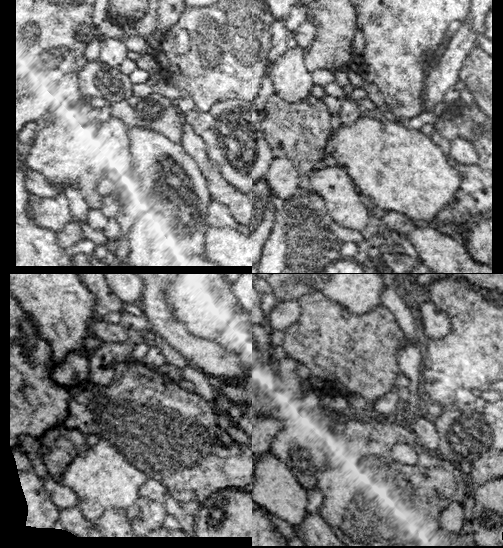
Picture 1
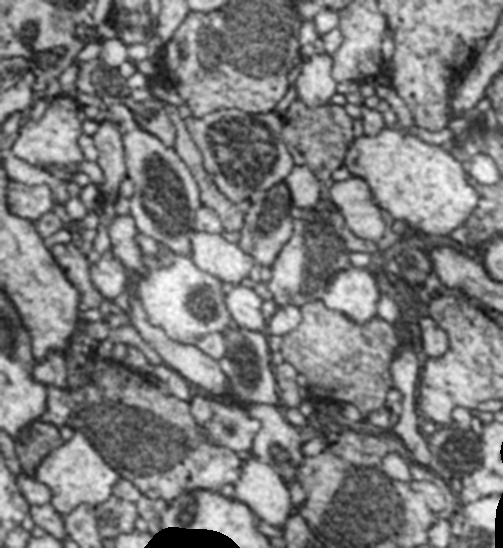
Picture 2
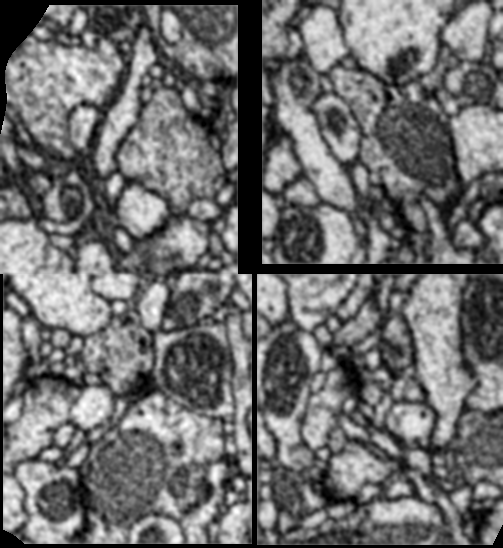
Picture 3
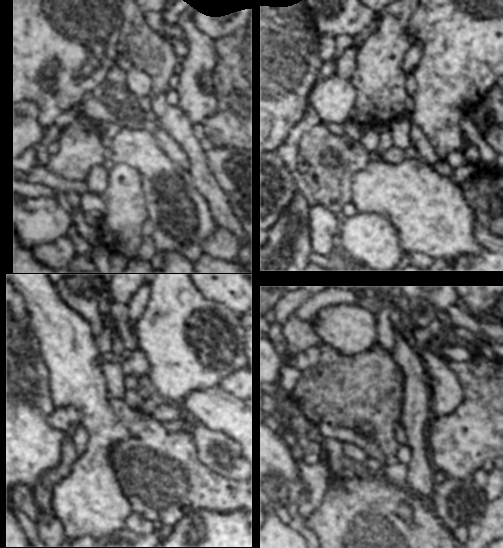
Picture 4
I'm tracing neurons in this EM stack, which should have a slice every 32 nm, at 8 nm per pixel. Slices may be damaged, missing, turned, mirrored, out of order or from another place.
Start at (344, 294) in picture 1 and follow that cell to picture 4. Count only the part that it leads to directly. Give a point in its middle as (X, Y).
(351, 330)

